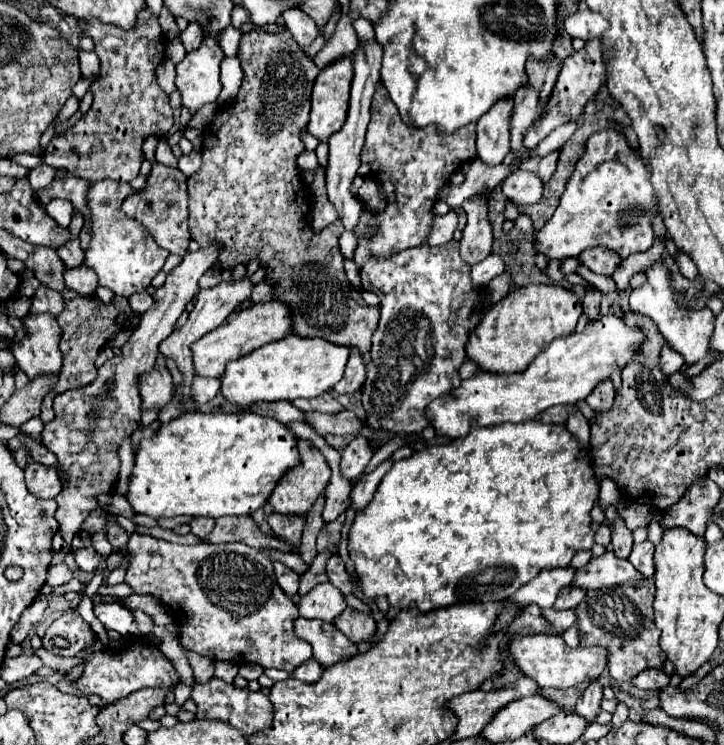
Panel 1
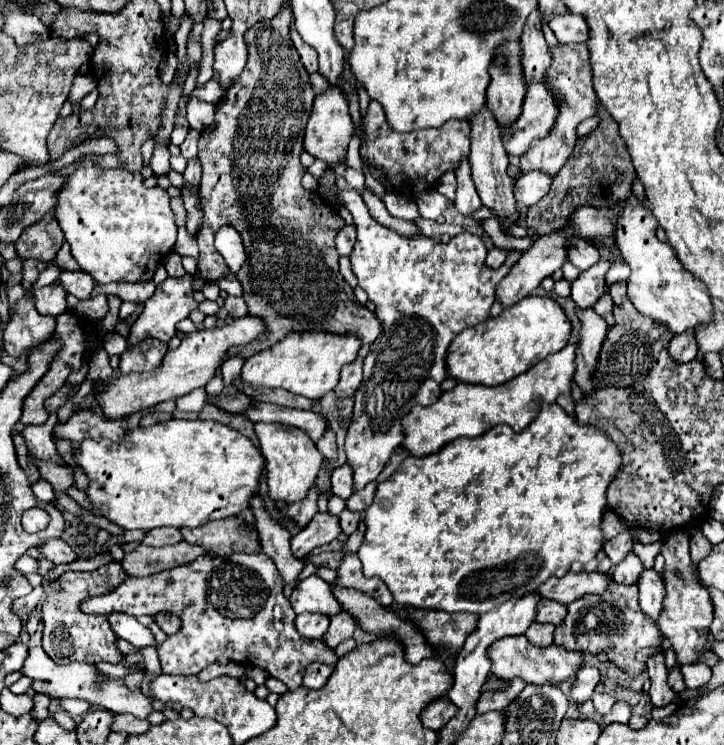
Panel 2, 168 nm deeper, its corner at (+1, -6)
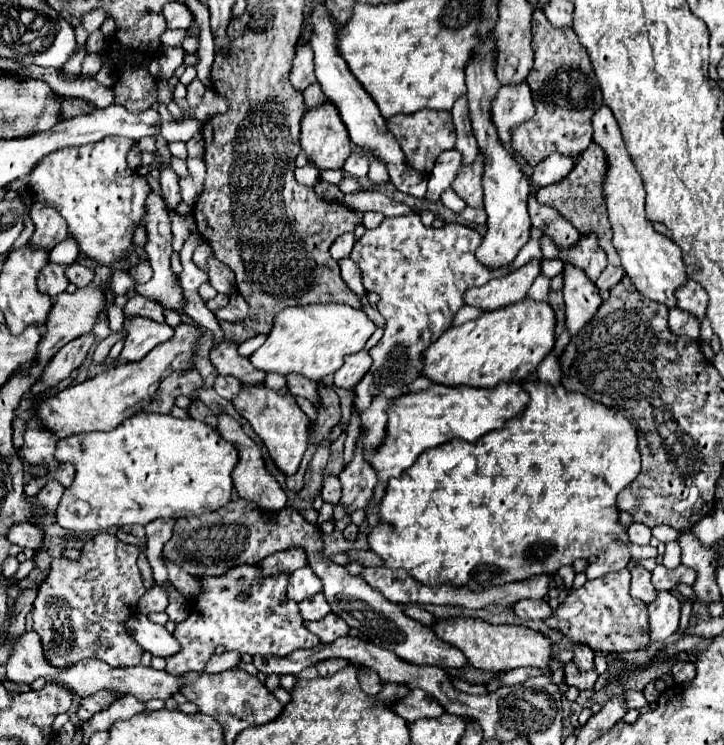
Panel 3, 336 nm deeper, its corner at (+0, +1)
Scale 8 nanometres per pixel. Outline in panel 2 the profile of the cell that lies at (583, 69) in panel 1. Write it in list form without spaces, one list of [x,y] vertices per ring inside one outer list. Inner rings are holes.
[[[532,85],[532,89],[526,91],[522,115],[520,121],[516,121],[514,135],[508,141],[504,141],[506,153],[520,157],[530,149],[532,141],[544,139],[552,131],[558,111],[558,101],[550,85]]]

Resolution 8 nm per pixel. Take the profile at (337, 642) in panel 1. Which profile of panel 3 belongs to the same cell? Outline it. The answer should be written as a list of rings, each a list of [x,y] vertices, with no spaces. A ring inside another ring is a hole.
[[[317,592],[313,598],[309,600],[303,600],[299,604],[299,610],[301,610],[301,616],[303,620],[319,620],[323,618],[325,614],[329,614],[329,604],[325,602],[325,594],[323,592]]]

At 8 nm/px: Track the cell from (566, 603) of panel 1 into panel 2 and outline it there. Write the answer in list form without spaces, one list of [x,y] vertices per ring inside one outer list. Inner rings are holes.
[[[542,599],[540,605],[538,605],[538,617],[536,617],[536,621],[560,625],[560,621],[564,621],[566,613],[568,613],[566,605],[560,605],[558,601],[552,601],[552,599]]]

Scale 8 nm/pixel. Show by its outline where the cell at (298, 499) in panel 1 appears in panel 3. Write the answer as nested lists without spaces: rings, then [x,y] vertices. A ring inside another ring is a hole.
[[[243,384],[243,390],[231,400],[235,410],[249,420],[249,424],[253,426],[255,434],[265,442],[271,458],[275,460],[277,468],[285,474],[291,476],[297,472],[299,462],[307,450],[309,444],[309,418],[303,414],[303,410],[297,406],[295,396],[285,392],[279,394],[271,388],[267,388],[265,384],[257,384],[257,386],[249,386]]]

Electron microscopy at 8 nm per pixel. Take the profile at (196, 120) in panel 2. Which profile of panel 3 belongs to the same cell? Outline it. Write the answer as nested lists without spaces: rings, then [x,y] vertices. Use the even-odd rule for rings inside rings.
[[[197,78],[187,86],[187,103],[191,108],[197,107],[197,104],[201,102],[203,92],[205,92],[205,86]]]

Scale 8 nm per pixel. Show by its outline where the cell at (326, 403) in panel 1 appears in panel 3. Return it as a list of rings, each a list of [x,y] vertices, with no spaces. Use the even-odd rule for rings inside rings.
[[[221,340],[219,344],[215,344],[211,348],[209,358],[219,374],[235,376],[243,384],[261,384],[265,380],[265,372],[253,368],[249,358],[245,358],[237,352],[237,342]]]

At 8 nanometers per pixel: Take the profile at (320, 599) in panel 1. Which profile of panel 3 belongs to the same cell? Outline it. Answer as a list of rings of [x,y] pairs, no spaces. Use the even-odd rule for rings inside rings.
[[[305,568],[295,570],[289,576],[289,586],[287,586],[287,596],[295,602],[301,602],[305,598],[311,598],[313,594],[317,594],[321,590],[321,580]]]

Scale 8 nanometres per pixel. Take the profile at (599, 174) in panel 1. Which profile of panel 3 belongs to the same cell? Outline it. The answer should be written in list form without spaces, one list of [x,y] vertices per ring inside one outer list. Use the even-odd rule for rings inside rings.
[[[537,260],[527,262],[523,268],[511,272],[503,278],[493,278],[479,288],[465,290],[463,302],[467,306],[479,308],[483,312],[491,312],[491,310],[499,310],[503,306],[515,304],[525,298],[533,280],[541,274],[539,264],[541,262],[537,262]]]

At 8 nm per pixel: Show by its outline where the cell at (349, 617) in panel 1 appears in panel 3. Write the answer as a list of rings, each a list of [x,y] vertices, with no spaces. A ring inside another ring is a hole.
[[[333,612],[317,622],[305,622],[305,628],[311,634],[319,636],[321,642],[327,642],[327,644],[341,636],[347,636],[347,632],[349,632],[349,626],[345,626],[345,622],[341,618],[337,618],[337,614],[333,614]]]

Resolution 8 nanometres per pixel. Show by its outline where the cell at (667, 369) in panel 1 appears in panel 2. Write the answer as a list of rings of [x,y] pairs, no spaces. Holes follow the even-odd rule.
[[[686,333],[680,337],[674,335],[670,341],[670,347],[668,347],[668,353],[676,363],[690,363],[698,353],[696,337],[692,333]]]

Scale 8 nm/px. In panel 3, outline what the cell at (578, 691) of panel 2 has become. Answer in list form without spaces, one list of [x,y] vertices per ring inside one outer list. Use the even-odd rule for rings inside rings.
[[[577,644],[573,648],[573,662],[577,664],[579,670],[595,668],[595,664],[593,664],[593,650],[589,646],[585,646],[585,644]]]

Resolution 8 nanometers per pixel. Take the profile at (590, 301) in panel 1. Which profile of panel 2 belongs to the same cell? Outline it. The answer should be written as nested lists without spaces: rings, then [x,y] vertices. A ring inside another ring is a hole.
[[[608,261],[596,263],[592,269],[586,269],[580,273],[580,277],[572,283],[572,299],[580,309],[590,309],[594,303],[606,293],[606,281],[604,275],[610,269]]]

